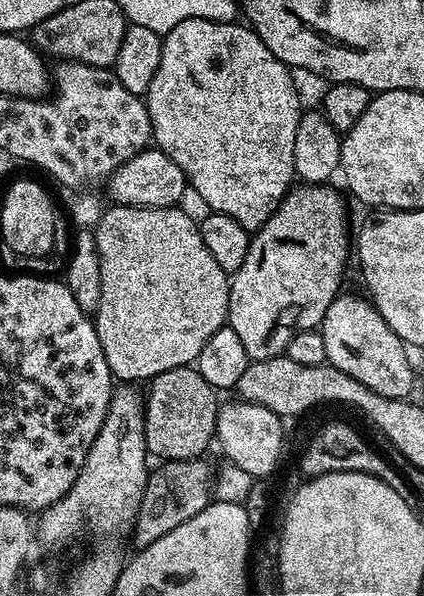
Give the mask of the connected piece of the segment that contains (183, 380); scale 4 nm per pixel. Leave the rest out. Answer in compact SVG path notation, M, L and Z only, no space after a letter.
M190 366L187 368L176 368L175 370L167 370L163 374L159 374L148 385L149 396L147 392L147 399L145 400L145 446L150 453L153 452L158 456L158 461L164 462L167 460L195 460L206 455L205 451L209 448L209 443L214 443L217 434L217 410L219 407L218 389L213 388L207 382L203 382L203 378L197 373L196 367Z

